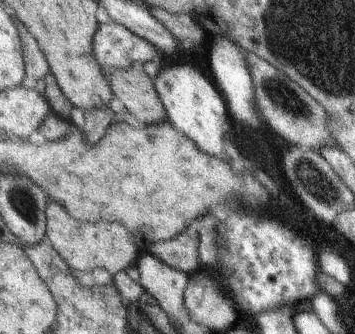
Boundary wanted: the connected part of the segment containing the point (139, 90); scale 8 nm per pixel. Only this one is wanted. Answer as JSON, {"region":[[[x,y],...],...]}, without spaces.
{"region":[[[140,62],[129,68],[118,68],[110,74],[115,95],[143,125],[169,120],[154,78]]]}

